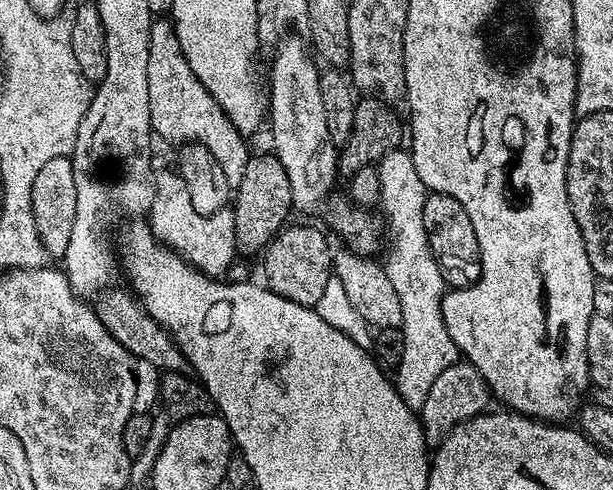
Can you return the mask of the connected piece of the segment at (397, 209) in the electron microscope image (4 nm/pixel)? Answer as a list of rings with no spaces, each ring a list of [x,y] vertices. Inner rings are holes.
[[[399,148],[388,152],[377,163],[376,169],[379,176],[379,203],[382,214],[386,217],[384,222],[384,242],[390,247],[386,250],[384,265],[388,272],[388,280],[392,280],[396,297],[400,299],[400,316],[402,317],[402,339],[404,340],[404,352],[400,356],[396,367],[396,385],[398,395],[405,400],[410,409],[421,411],[424,404],[424,396],[428,396],[428,388],[436,381],[436,376],[444,372],[454,362],[459,361],[460,355],[452,336],[448,336],[448,328],[444,328],[444,316],[442,315],[442,297],[446,295],[448,283],[444,275],[443,267],[434,259],[432,248],[428,244],[428,232],[424,232],[424,200],[427,196],[424,180],[420,180],[420,172],[416,172],[414,155],[409,149]]]

